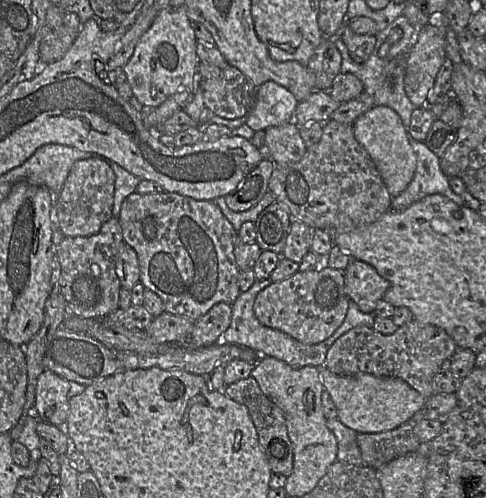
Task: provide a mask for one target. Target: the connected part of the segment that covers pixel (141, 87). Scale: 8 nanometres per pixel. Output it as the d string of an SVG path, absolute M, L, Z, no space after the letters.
M170 5L157 14L150 28L140 38L133 55L125 66L127 82L132 88L133 95L145 108L160 106L167 98L180 92L180 90L190 90L194 95L194 88L199 86L199 59L196 44L197 39L193 24L184 8Z

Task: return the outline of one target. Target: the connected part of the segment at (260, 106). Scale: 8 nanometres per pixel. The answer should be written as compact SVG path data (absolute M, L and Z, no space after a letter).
M267 81L257 88L256 100L246 124L255 132L292 121L299 101L285 87Z

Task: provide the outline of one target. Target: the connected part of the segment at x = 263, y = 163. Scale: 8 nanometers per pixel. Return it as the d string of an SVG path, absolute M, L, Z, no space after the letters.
M264 157L251 169L236 189L224 196L227 206L234 212L247 211L264 197L274 170L274 162Z

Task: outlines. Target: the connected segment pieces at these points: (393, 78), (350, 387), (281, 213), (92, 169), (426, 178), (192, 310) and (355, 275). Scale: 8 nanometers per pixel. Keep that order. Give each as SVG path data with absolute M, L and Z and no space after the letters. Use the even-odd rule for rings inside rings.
M399 16L384 29L377 32L375 35L376 43L374 49L369 58L362 64L357 64L351 59L348 49L340 37L329 37L332 38L332 41L335 43L341 55L340 72L352 73L358 77L363 84L364 92L373 98L374 104L377 106L387 106L393 109L401 118L406 129L409 127L411 113L416 106L410 102L404 89L405 59L415 44L419 31L420 27L412 25L405 16ZM395 27L402 30L403 33L401 39L392 45L384 43L387 42L386 39L390 30Z
M324 366L320 369L321 380L336 408L337 419L358 433L381 433L393 430L421 413L426 399L397 377L376 377L367 373L338 376Z
M272 203L259 214L254 222L255 242L262 251L268 250L282 256L293 220L285 204Z
M93 156L78 160L72 167L63 190L53 198L51 220L54 226L59 227L65 237L85 237L98 233L101 227L113 217L115 173L110 162L102 157Z
M408 133L408 140L416 154L416 170L411 182L408 186L398 195L392 198L391 211L400 212L407 209L413 203L423 199L428 195L440 194L457 205L466 205L462 196L455 194L449 186L449 178L442 172L440 168L440 158L435 155L422 141L414 140Z
M174 192L158 194L138 194L132 193L122 204L119 214L119 221L122 228L124 242L130 245L137 253L140 266L140 282L146 289L156 293L163 301L165 312L186 317L192 321L197 321L204 316L214 305L225 302L232 305L240 294L239 275L240 270L234 255L235 239L237 232L233 225L223 215L220 208L213 200L195 200L188 196L183 196Z
M352 259L344 272L345 292L364 313L372 313L378 301L389 288L389 282L382 278L369 264Z

